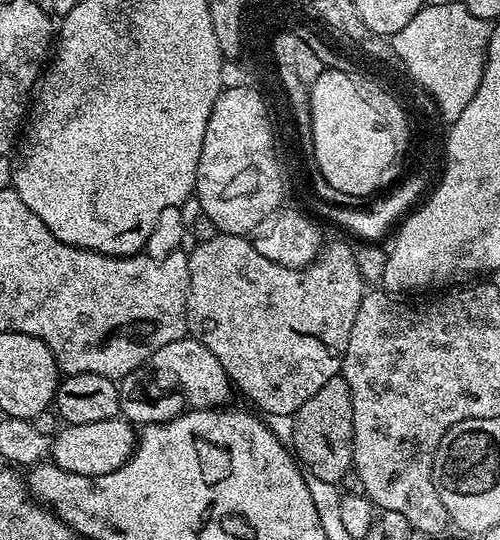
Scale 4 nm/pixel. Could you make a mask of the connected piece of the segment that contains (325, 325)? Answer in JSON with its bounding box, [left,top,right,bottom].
[188,234,366,417]

